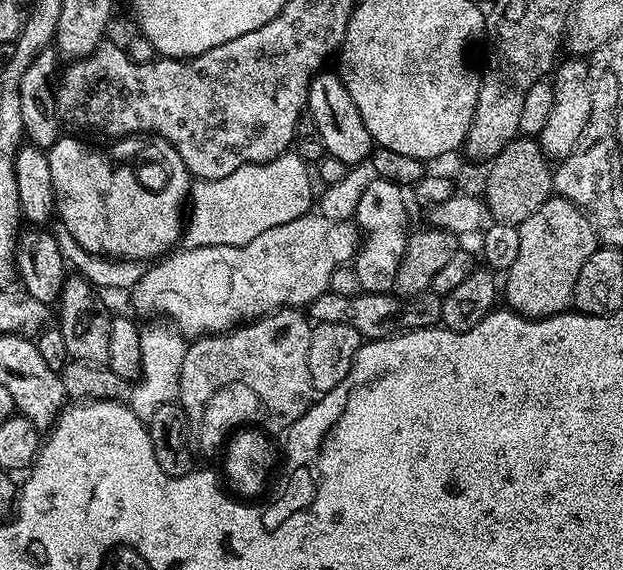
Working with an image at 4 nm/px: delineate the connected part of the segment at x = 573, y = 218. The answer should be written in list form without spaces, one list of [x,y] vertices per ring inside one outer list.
[[[550,197],[527,221],[519,225],[519,257],[503,279],[503,299],[508,310],[517,311],[527,319],[546,319],[552,315],[564,315],[573,307],[575,281],[579,281],[579,269],[595,253],[599,246],[593,220],[580,207],[560,197]]]

